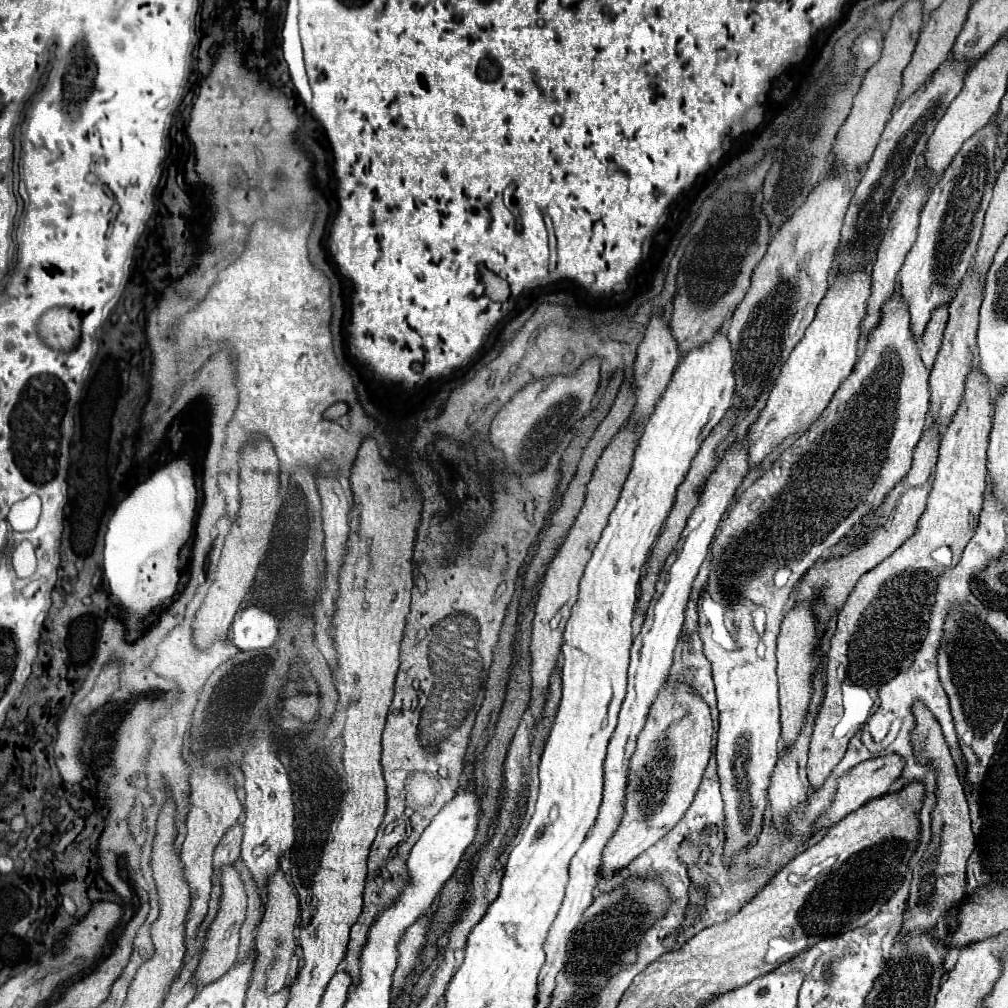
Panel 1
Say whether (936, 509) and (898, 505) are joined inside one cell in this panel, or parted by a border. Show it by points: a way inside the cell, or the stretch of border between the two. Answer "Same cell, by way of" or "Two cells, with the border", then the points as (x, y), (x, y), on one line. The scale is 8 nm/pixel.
Two cells, with the border (902, 546), (905, 540), (908, 540), (914, 534), (917, 522), (925, 511), (936, 470)

